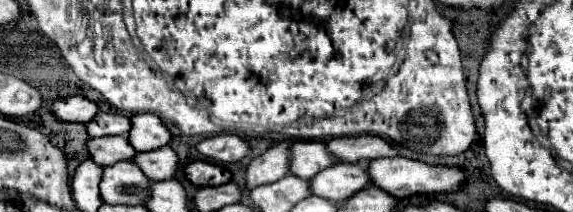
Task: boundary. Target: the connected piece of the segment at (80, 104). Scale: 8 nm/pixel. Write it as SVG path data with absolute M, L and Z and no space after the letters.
M72 95L58 99L52 105L52 113L62 119L62 121L72 121L72 123L88 123L96 117L98 105L82 95Z

